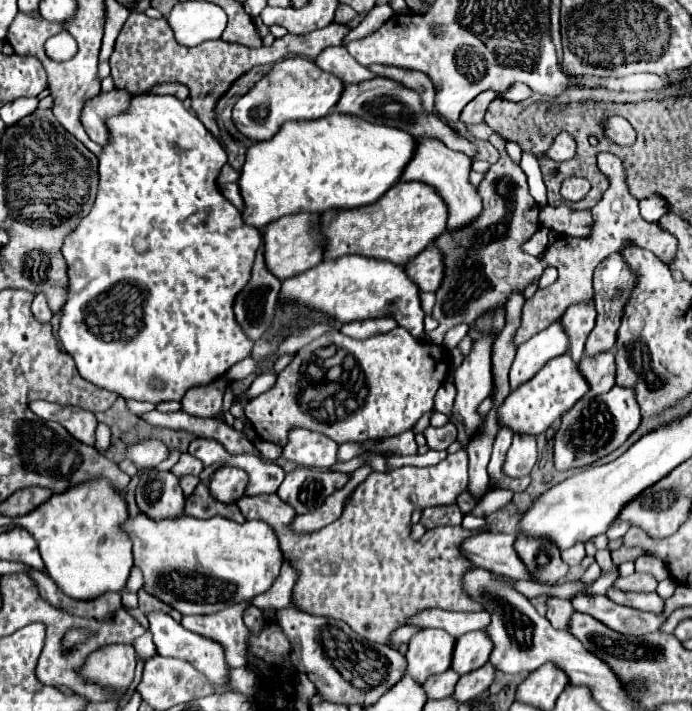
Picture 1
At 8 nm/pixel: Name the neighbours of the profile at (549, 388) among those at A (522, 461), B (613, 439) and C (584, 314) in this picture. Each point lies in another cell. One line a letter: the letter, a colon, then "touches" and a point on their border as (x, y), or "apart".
A: touches (525, 433)
B: touches (572, 407)
C: touches (572, 358)

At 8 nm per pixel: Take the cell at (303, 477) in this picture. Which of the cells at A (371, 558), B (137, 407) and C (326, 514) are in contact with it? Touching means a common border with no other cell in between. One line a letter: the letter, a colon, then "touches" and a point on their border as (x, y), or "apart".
A: touches (287, 503)
B: apart
C: touches (325, 498)

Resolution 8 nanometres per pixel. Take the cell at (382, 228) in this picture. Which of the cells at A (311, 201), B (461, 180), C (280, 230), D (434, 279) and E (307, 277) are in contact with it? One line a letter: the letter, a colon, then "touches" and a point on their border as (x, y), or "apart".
A: touches (363, 205)
B: touches (439, 195)
C: touches (325, 236)
D: touches (418, 253)
E: touches (367, 257)

